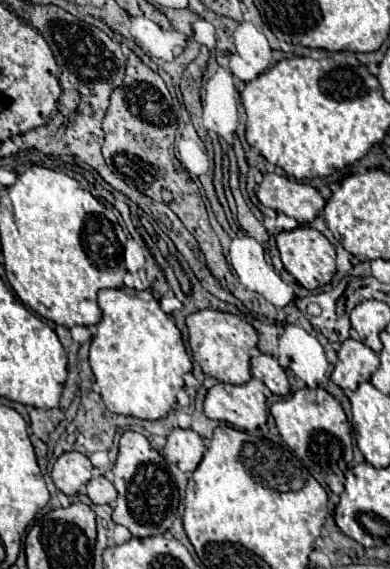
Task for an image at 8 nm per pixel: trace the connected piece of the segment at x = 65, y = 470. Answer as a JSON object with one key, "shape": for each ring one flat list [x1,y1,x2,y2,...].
{"shape":[[78,451,62,453,52,467,52,481,64,495,72,497,92,477,92,463]]}

